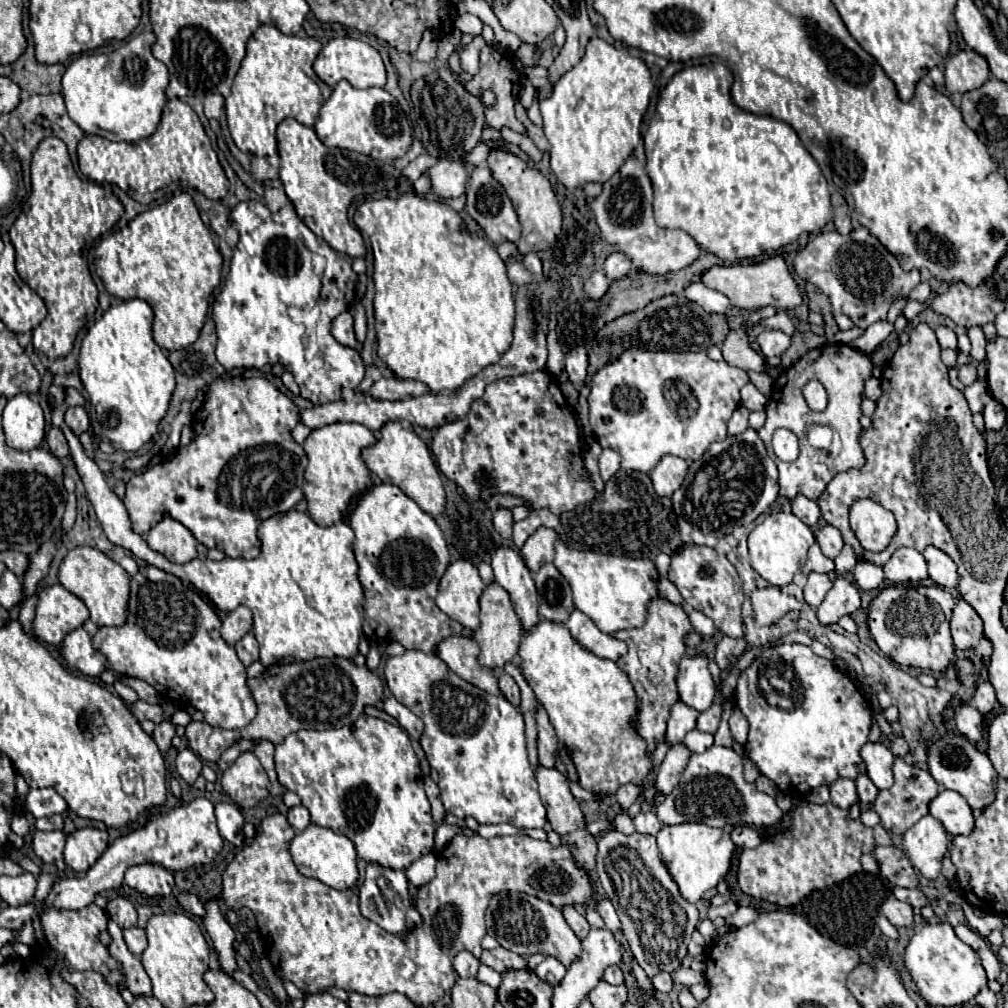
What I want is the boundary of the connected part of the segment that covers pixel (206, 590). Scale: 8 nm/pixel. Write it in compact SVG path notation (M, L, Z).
M53 407L53 425L59 425L67 437L69 453L85 483L89 501L95 507L107 539L149 565L191 581L223 613L229 613L239 605L247 605L253 611L253 633L261 649L259 661L263 665L273 665L283 657L293 657L295 661L323 657L355 659L361 639L365 597L357 579L357 561L351 547L353 531L349 525L337 521L329 527L319 527L311 517L307 517L307 513L291 509L261 523L257 531L261 553L255 559L225 557L223 561L193 559L185 565L169 563L163 555L151 551L141 535L133 533L123 501L111 491L105 473L99 471L97 463L85 455L77 435L73 435L63 423L61 407Z

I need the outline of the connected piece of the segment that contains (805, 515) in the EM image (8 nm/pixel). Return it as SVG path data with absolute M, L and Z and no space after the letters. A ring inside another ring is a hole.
M797 495L797 497L791 501L791 505L793 505L793 513L795 513L805 525L815 527L817 519L821 517L821 511L819 511L817 501L807 499L807 497L803 497L803 495Z

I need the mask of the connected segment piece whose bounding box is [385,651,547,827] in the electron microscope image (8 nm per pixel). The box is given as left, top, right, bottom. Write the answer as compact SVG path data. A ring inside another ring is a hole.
M405 651L401 657L387 659L385 681L389 691L407 709L411 709L419 719L423 719L425 729L421 735L421 747L427 755L429 765L439 773L441 801L447 813L463 819L471 815L479 825L511 823L517 827L543 827L545 807L541 803L537 781L527 761L527 741L523 715L503 697L491 697L479 687L463 681L437 657L423 651Z

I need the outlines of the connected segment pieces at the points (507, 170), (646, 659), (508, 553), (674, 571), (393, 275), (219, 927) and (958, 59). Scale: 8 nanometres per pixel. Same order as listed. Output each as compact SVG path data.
M501 145L493 147L489 151L487 163L489 163L493 179L497 179L505 187L505 191L507 191L509 199L513 201L513 207L519 215L519 221L523 227L521 239L517 243L519 251L531 253L531 251L541 251L541 249L551 247L555 243L559 229L561 229L561 207L557 203L557 197L551 189L549 179L543 177L543 173L539 169L533 169L533 167L529 169L529 165L523 159L519 159L511 151L503 149Z
M651 599L651 603L647 605L647 619L645 619L643 627L617 631L613 635L615 639L625 641L629 647L627 655L621 657L617 661L617 665L629 677L629 681L637 693L639 709L637 709L637 717L635 717L635 729L637 729L639 737L647 743L649 755L663 741L665 723L671 713L671 705L677 703L675 677L677 677L679 661L685 655L685 635L689 631L691 631L691 623L681 605L675 605L667 599Z
M499 545L491 555L491 567L495 573L495 581L509 591L523 629L529 631L539 621L537 593L531 571L525 565L521 551L511 549L507 545Z
M683 545L679 553L671 557L669 581L679 589L683 601L707 615L723 635L743 637L741 605L745 597L741 591L741 579L725 555L717 555L711 547Z
M405 193L397 199L371 199L365 201L363 205L357 207L355 215L353 215L355 225L359 227L359 231L367 233L373 245L373 257L375 257L375 271L373 271L373 281L375 281L375 331L377 331L377 355L383 363L389 365L389 369L401 377L401 379L419 379L423 381L431 391L439 393L443 389L457 389L461 387L467 379L471 379L473 375L477 375L481 369L485 369L487 365L495 363L505 351L507 345L511 343L511 325L513 325L513 317L515 317L515 307L513 307L513 283L507 277L505 271L505 263L503 259L497 255L497 251L493 247L489 247L489 243L485 239L481 239L477 233L473 235L471 231L467 231L463 227L459 227L459 213L455 209L451 209L449 205L441 203L441 201L429 201L425 197L419 197L415 193Z
M207 901L205 903L205 909L207 909L207 915L203 919L205 923L205 929L213 941L213 947L217 949L217 955L219 955L219 963L221 963L221 971L227 973L229 977L233 977L235 971L239 971L239 963L237 963L237 953L235 953L235 933L233 929L229 927L229 923L223 919L221 911L219 911L219 905L217 901Z
M959 51L945 63L945 87L951 93L979 89L989 77L987 61L975 51Z

